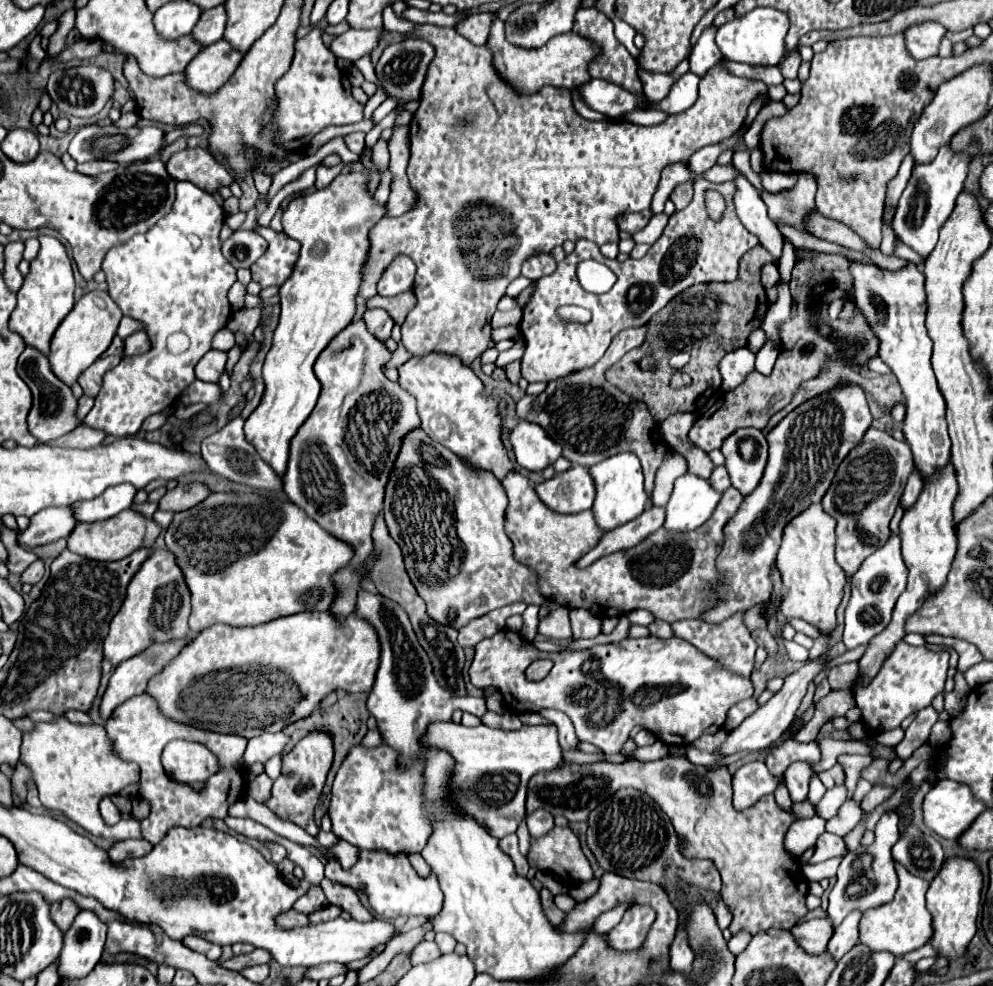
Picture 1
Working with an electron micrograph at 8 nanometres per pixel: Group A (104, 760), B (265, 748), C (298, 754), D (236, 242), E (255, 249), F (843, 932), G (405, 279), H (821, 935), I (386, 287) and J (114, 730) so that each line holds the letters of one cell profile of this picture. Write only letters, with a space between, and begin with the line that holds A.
A
B
C
D E
F
G I
H
J

